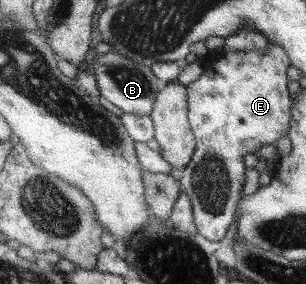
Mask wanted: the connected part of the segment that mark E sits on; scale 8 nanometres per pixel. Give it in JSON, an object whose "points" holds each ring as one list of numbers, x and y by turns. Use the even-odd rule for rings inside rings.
{"points":[[275,44,267,45,265,51,224,51,219,50,215,61,209,63,211,71,202,73,196,81,186,86,188,97,188,121,196,139,196,147,191,159,179,171,177,176,180,191,188,194,192,204,192,218,196,224,196,233,208,241,218,242,223,239,227,227,236,213,237,200,242,196,243,163,241,157,253,153,262,145,275,143,288,131,289,95,287,95,287,77,285,69,289,67,284,49]]}

